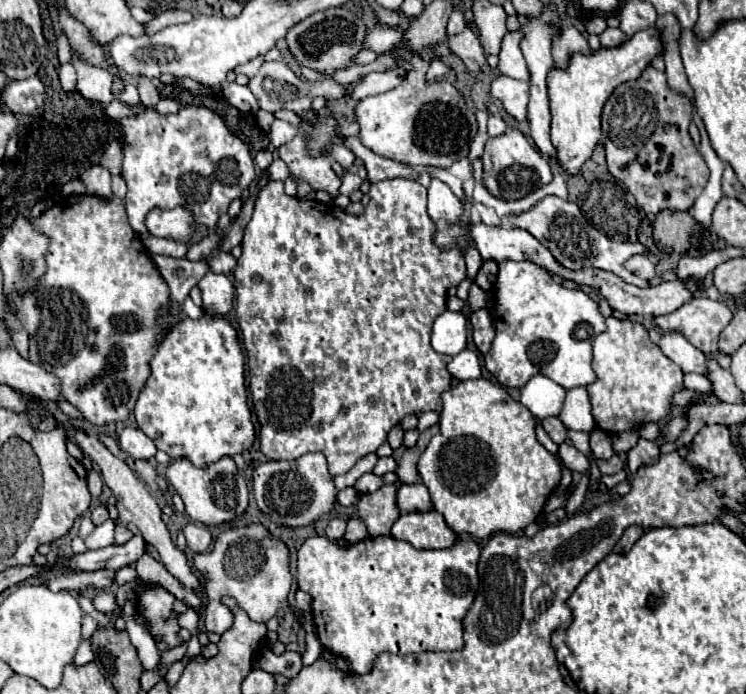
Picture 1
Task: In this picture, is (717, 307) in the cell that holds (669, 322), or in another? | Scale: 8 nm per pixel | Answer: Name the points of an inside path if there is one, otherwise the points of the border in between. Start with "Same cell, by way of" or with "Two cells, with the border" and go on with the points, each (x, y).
Same cell, by way of (676, 317), (703, 318)

